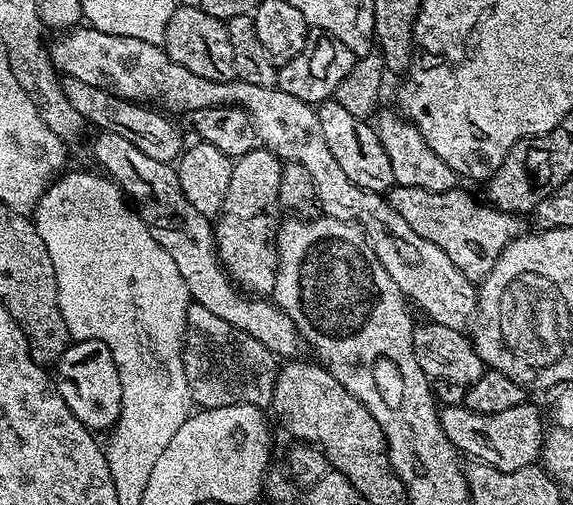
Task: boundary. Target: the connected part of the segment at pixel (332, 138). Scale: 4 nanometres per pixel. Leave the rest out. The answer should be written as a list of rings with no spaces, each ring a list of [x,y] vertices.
[[[334,99],[324,101],[318,106],[317,112],[321,129],[325,131],[325,141],[329,143],[329,149],[336,156],[341,171],[345,171],[345,175],[349,175],[349,179],[353,179],[357,187],[365,187],[374,193],[386,194],[395,184],[395,176],[376,126],[370,120],[349,115],[349,112],[345,111],[345,108]]]

